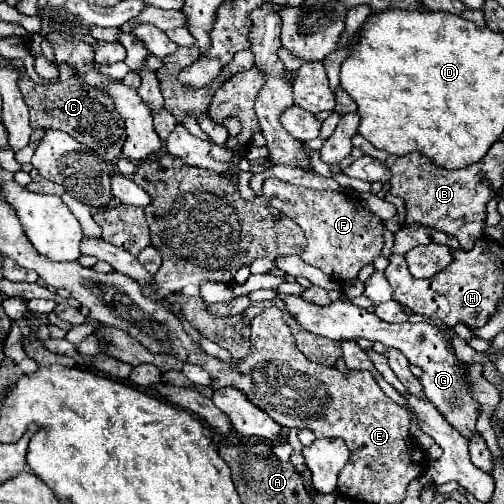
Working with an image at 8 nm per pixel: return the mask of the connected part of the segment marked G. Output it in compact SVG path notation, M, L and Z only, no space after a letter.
M277 292L277 298L285 302L285 308L289 316L309 330L311 334L331 338L331 340L357 340L357 338L367 338L371 342L381 342L387 348L397 348L411 364L417 364L423 370L423 376L419 378L425 396L435 404L435 408L445 416L445 420L467 440L471 440L477 432L475 422L479 418L479 402L471 398L471 386L463 368L463 362L455 356L455 350L451 348L447 336L435 328L429 322L419 322L419 324L389 324L381 322L373 312L363 310L351 302L331 302L329 306L317 306L311 304L299 296L287 296Z

